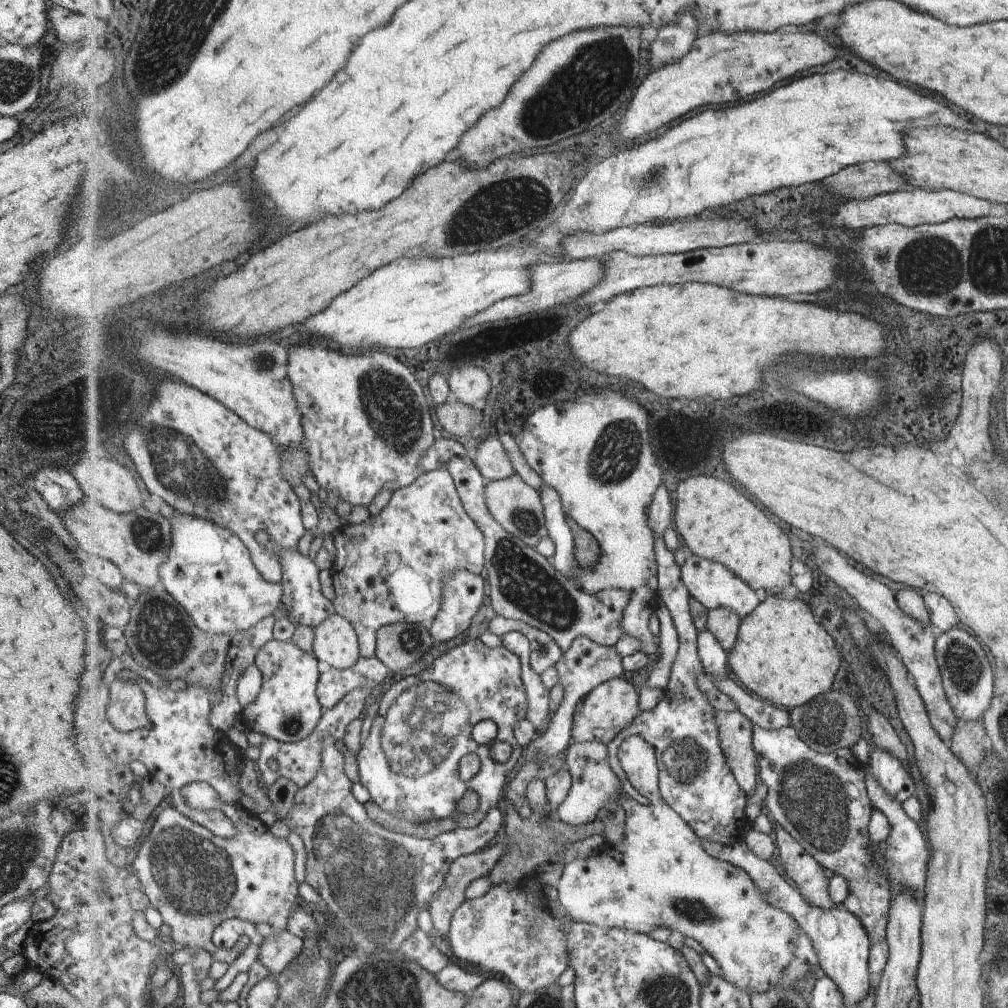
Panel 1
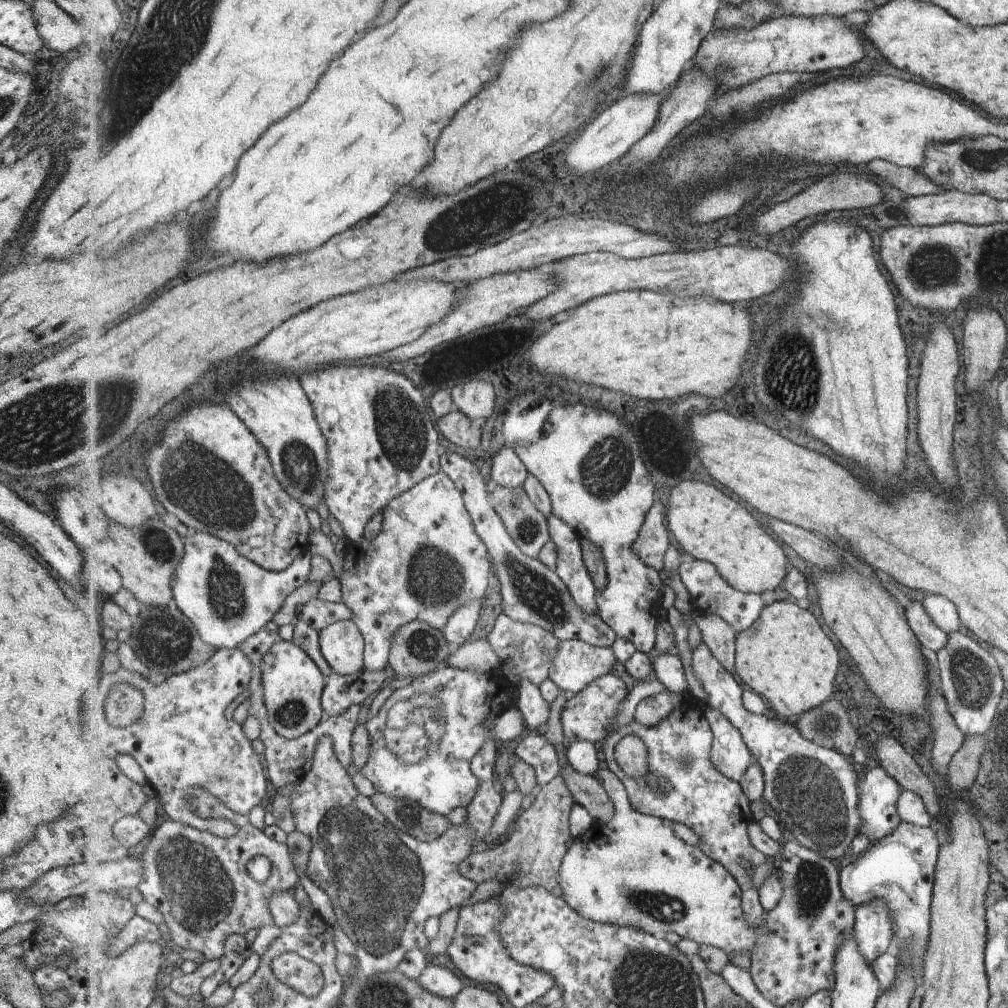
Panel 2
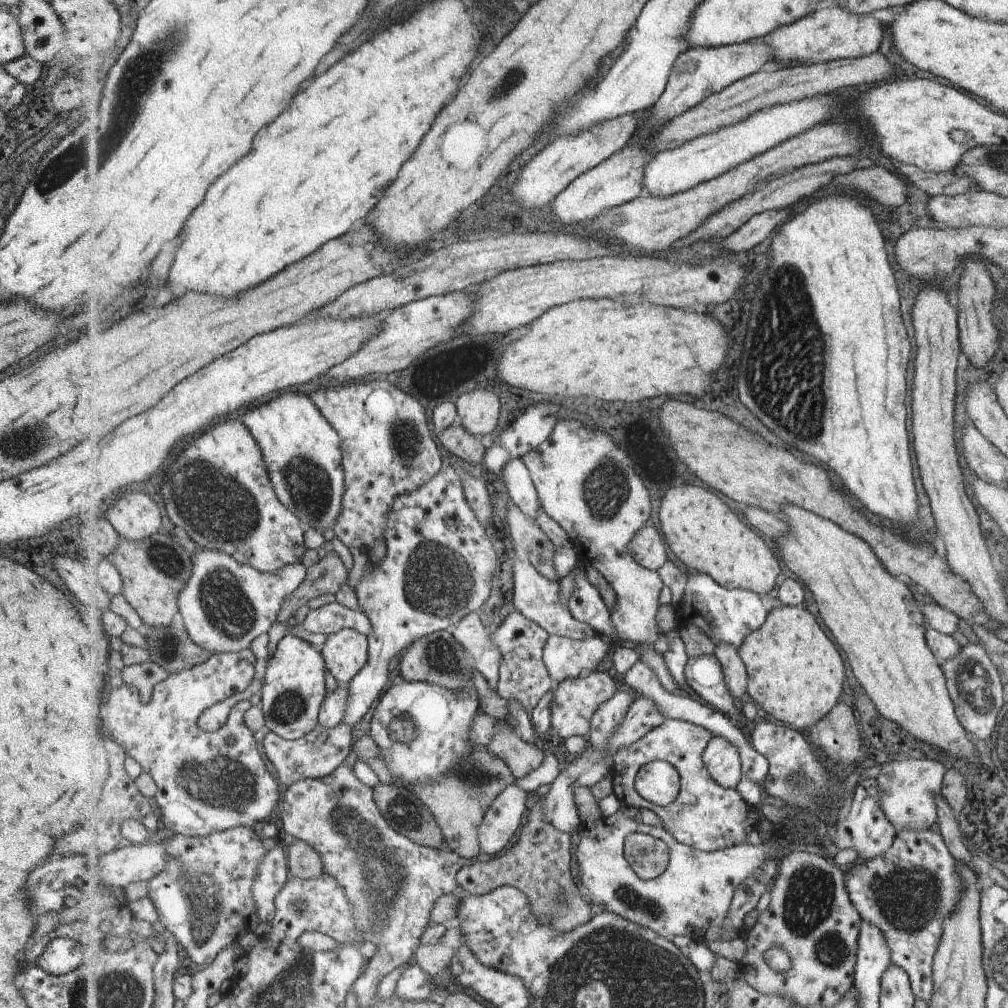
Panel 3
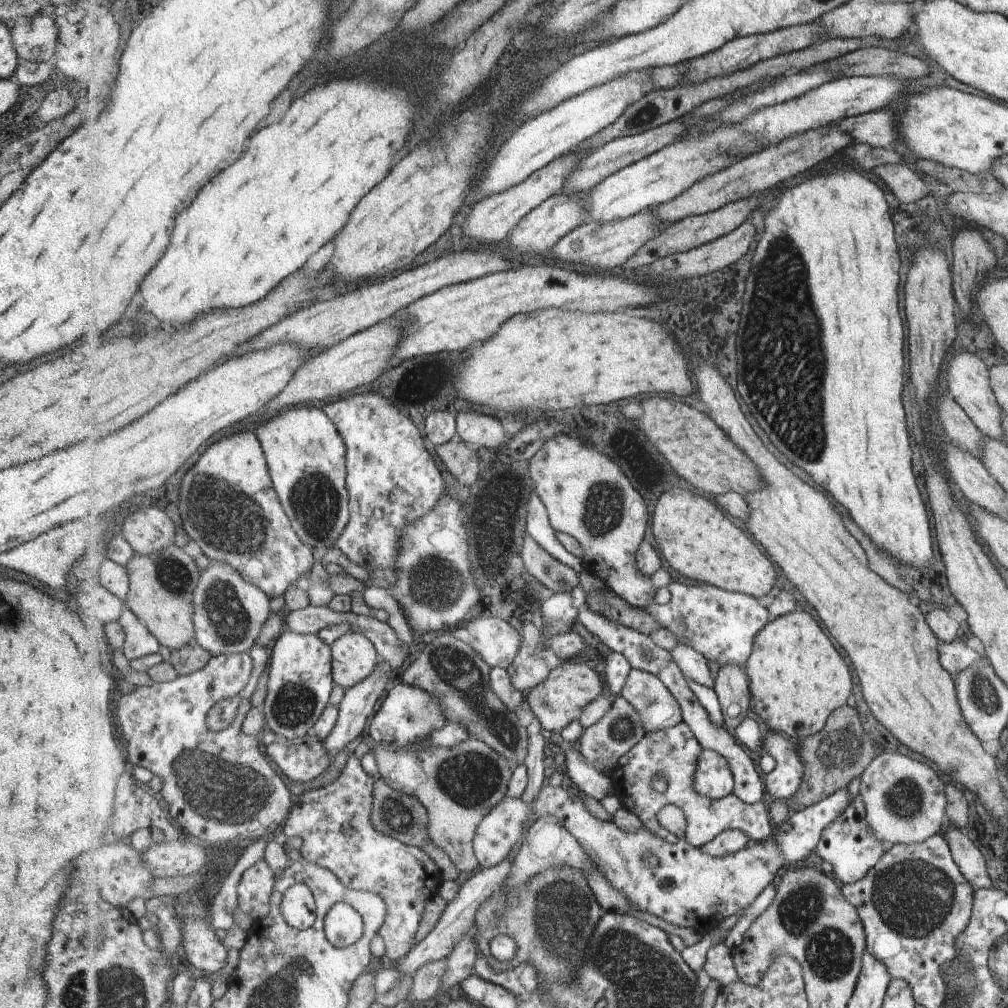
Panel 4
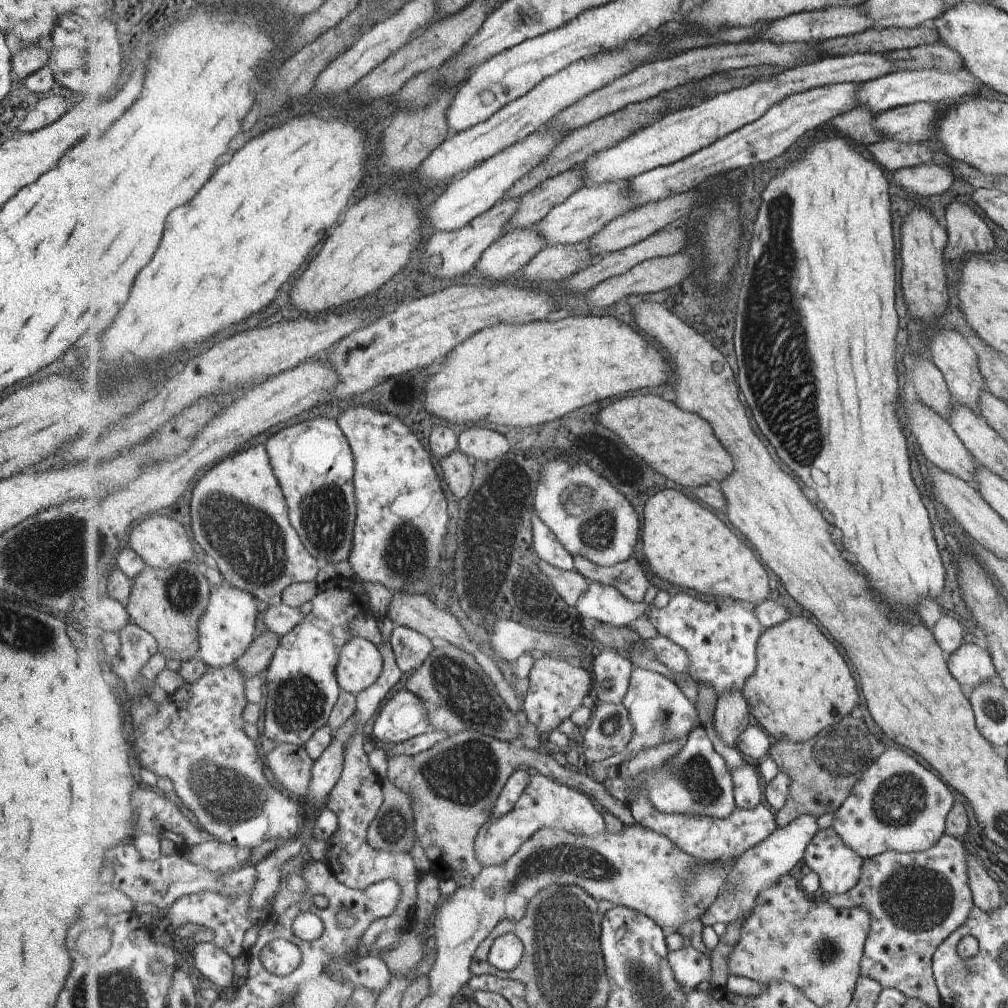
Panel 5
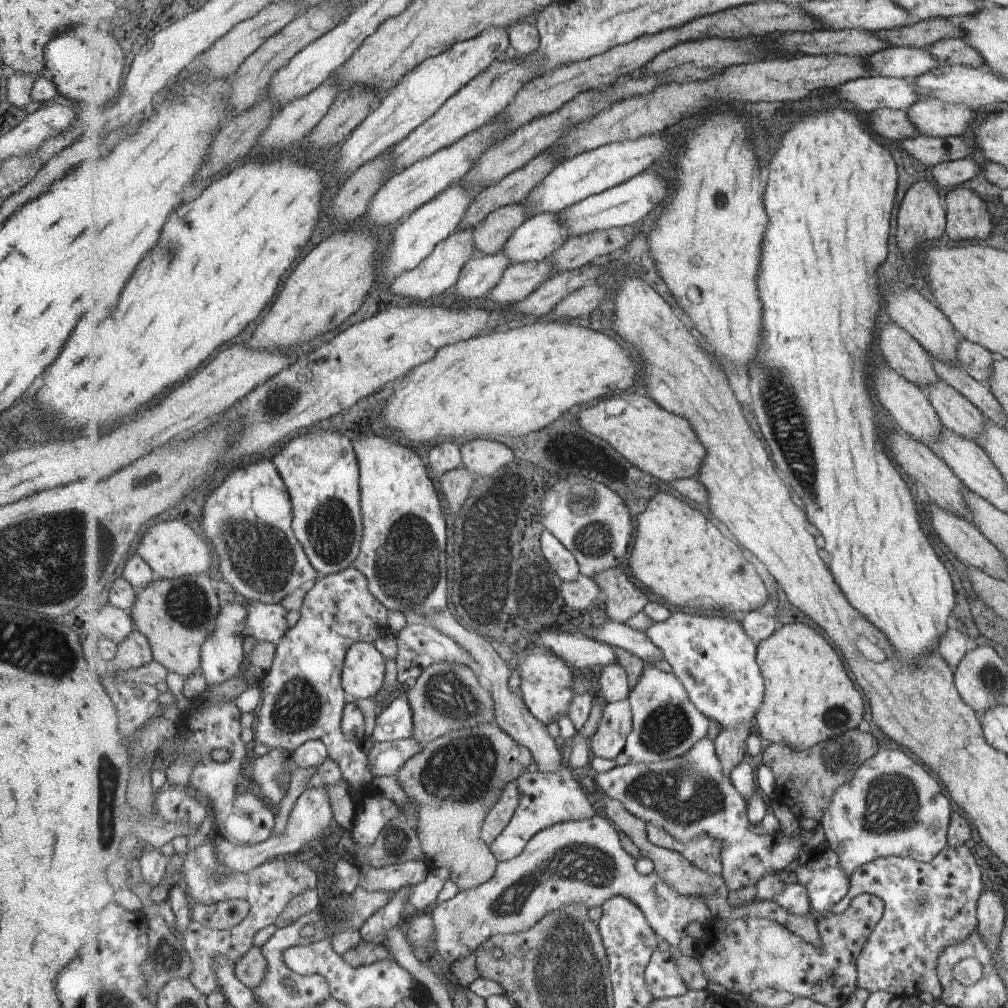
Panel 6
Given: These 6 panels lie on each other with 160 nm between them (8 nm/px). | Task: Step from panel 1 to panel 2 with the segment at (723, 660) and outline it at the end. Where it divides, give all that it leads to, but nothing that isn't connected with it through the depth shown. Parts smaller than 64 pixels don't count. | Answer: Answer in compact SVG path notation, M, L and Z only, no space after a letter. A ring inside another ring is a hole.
M703 640L693 650L691 667L708 694L706 706L715 707L726 714L742 731L744 741L764 772L766 789L763 800L778 814L793 838L800 846L835 862L849 854L862 828L862 816L859 774L847 760L847 755L816 745L806 739L795 724L783 722L773 715L749 712L743 702L743 688L737 684L738 678L715 658Z

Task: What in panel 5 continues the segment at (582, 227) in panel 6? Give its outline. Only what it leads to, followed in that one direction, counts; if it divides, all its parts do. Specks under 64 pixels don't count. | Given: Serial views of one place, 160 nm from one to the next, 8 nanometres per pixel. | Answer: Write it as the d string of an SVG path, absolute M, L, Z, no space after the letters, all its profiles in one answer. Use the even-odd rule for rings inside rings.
M841 83L811 89L790 97L772 106L759 120L745 125L743 128L728 134L697 153L670 165L640 174L631 180L632 195L636 204L632 210L650 202L661 200L673 193L684 193L700 186L711 176L727 174L737 168L747 168L755 164L765 164L785 154L801 136L810 137L817 133L823 124L827 124L836 116L859 107L856 95L860 84Z

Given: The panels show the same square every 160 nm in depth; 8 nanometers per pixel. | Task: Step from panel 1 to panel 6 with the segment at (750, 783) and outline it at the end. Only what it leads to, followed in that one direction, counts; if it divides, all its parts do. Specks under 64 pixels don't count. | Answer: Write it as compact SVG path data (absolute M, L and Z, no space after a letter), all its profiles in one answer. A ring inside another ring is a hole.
M709 736L703 738L701 742L697 743L697 746L695 746L689 754L683 754L683 758L671 758L669 761L663 760L663 762L655 762L655 764L630 763L625 766L617 766L616 768L613 768L613 770L609 770L609 772L599 773L596 780L597 782L594 788L597 791L606 796L611 796L613 800L619 800L619 802L621 802L629 812L631 812L631 814L635 814L635 816L641 818L641 820L644 820L645 822L651 822L651 824L663 828L667 834L671 834L673 838L677 838L677 840L681 840L681 842L691 842L693 838L705 838L705 836L707 836L707 838L713 838L713 840L717 840L717 842L721 842L721 846L723 846L723 850L721 850L721 866L723 866L721 876L723 876L723 882L728 886L729 891L739 890L739 888L743 888L749 883L756 883L759 882L761 878L767 878L767 871L769 870L777 870L781 874L782 870L787 868L793 861L797 860L797 856L801 856L799 855L799 852L803 850L803 844L812 834L812 832L809 832L809 830L805 830L805 828L802 827L801 830L803 834L795 838L787 838L787 836L778 837L775 835L760 835L751 830L749 816L747 816L746 800L741 794L739 794L737 788L733 785L731 778L723 774L722 760L719 759L719 756L716 754L716 745L714 744L714 740L711 740Z

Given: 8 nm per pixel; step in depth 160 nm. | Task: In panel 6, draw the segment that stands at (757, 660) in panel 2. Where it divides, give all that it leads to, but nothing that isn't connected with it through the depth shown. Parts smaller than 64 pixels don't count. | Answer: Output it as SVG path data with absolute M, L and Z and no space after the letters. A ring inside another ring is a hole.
M794 622L781 626L757 646L766 694L756 719L764 740L805 752L861 724L865 698L849 678L841 656L821 632L809 624Z

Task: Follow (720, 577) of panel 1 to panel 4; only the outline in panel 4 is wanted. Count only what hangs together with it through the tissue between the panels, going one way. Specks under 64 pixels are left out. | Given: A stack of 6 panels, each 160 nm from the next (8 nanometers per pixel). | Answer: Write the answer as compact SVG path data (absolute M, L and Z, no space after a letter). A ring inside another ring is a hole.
M671 582L669 591L672 597L667 604L654 603L643 608L643 610L649 610L653 614L653 618L659 622L661 629L668 630L677 638L678 643L697 650L706 659L715 660L721 667L737 664L742 670L747 670L747 662L754 650L755 638L769 624L769 610L751 594L727 591L709 586L709 584L703 584L703 582L697 584Z

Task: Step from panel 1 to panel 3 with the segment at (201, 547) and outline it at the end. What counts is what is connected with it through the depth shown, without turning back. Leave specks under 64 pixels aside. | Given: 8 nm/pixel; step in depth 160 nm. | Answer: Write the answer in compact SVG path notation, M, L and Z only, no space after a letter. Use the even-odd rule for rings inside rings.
M197 546L190 582L179 596L180 614L191 640L215 653L251 649L259 636L268 634L291 594L305 582L308 568L302 562L279 572L265 574L253 566L239 564L225 552Z

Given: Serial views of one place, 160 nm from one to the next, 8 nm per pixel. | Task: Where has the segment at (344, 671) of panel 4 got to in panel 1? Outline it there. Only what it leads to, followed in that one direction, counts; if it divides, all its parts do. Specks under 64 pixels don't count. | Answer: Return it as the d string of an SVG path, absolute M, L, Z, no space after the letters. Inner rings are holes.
M335 613L313 629L313 652L318 660L345 670L354 667L361 656L358 632L347 617Z

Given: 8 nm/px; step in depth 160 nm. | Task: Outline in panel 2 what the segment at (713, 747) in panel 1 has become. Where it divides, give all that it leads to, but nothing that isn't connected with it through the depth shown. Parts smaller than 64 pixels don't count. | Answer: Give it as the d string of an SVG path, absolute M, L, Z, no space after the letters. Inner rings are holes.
M683 692L683 695L685 695L685 701L658 725L649 726L633 720L631 724L612 732L611 736L602 744L602 756L607 757L611 772L623 782L623 786L625 786L625 790L627 790L635 810L640 810L643 814L663 817L669 821L680 822L697 834L697 837L701 840L699 847L710 855L711 858L723 863L735 875L735 878L738 879L744 892L742 901L747 920L752 925L760 925L760 922L766 917L767 911L763 908L760 901L760 890L756 889L756 886L752 883L752 875L756 868L769 860L769 858L759 849L756 849L750 841L749 828L750 824L754 822L751 810L749 809L750 798L747 798L742 783L725 776L712 761L714 731L704 711L706 705L699 702L693 696L688 695L688 692ZM632 734L638 734L645 741L650 754L651 772L649 779L666 779L668 781L668 791L666 793L659 795L655 790L655 786L647 787L647 785L642 784L641 780L632 779L630 776L627 776L621 765L617 762L614 756L616 746L620 740L623 740L623 737ZM744 861L750 861L750 867L744 867L742 865Z

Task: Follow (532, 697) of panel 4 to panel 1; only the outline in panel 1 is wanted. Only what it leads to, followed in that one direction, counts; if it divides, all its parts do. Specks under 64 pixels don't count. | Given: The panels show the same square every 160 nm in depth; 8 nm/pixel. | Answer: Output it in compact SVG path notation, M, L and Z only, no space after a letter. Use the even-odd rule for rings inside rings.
M623 678L611 679L594 688L578 706L574 716L574 740L577 743L599 741L609 744L622 732L630 727L634 720L643 712L640 705L640 690L633 682Z

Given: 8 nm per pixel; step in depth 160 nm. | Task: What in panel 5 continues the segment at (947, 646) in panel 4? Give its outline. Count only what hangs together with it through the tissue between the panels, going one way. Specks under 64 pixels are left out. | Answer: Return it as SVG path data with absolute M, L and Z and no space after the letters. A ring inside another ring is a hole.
M963 643L957 650L946 655L950 675L968 693L981 682L998 681L993 660L985 648Z

